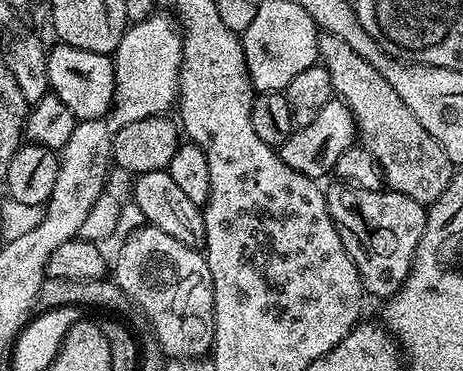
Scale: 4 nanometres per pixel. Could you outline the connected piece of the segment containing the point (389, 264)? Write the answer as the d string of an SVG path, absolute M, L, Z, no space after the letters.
M335 182L331 189L328 187L325 195L329 218L333 218L333 226L337 226L337 234L341 234L353 266L357 266L364 293L372 292L380 298L391 296L409 274L417 242L421 242L425 230L427 208L400 192L370 192L342 182Z

